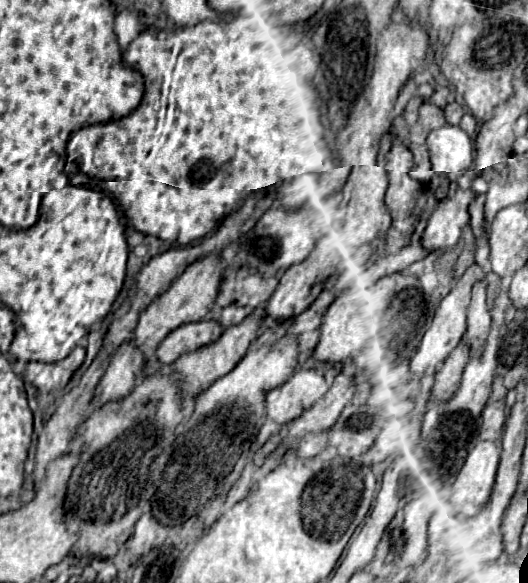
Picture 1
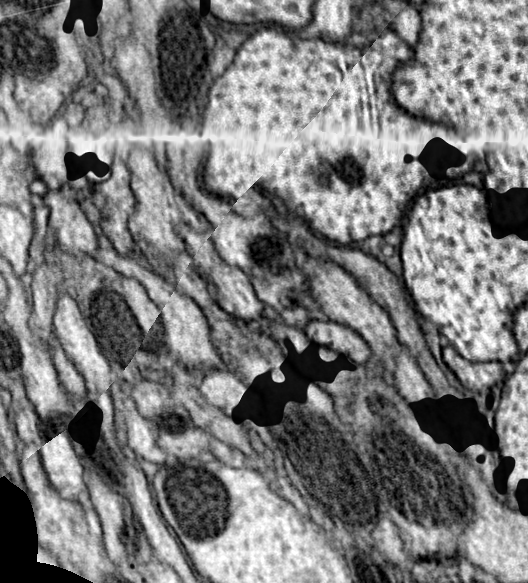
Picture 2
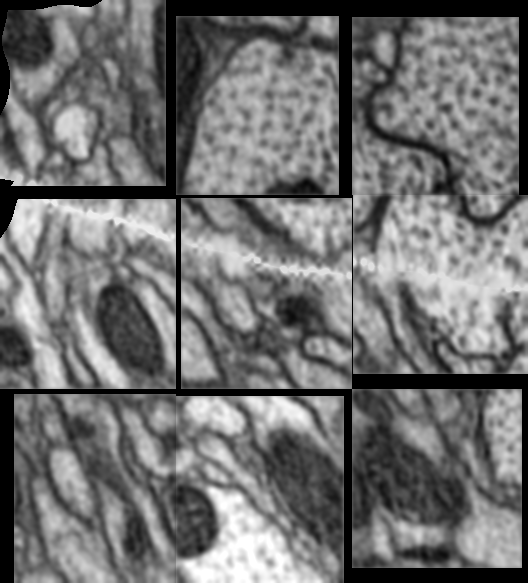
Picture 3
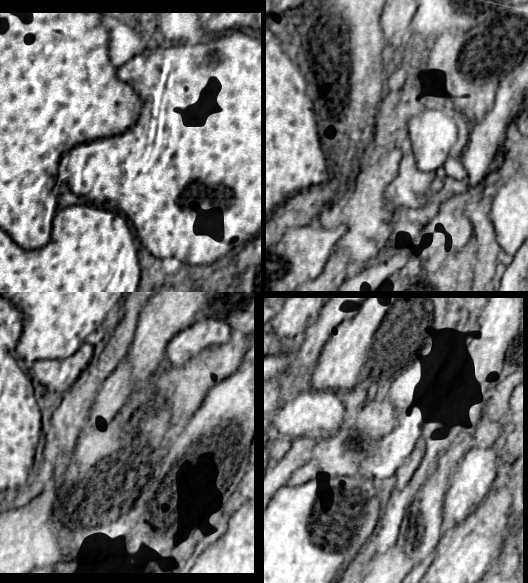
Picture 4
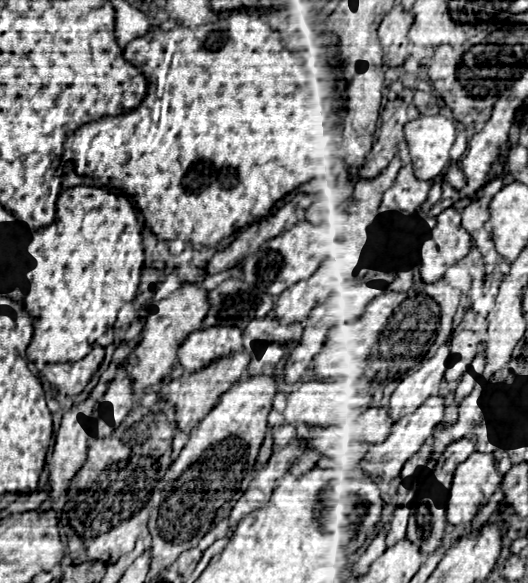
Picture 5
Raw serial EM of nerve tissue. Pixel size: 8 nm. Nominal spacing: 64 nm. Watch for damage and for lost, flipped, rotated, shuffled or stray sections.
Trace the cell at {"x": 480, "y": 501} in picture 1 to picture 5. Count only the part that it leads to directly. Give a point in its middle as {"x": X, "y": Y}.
{"x": 474, "y": 482}

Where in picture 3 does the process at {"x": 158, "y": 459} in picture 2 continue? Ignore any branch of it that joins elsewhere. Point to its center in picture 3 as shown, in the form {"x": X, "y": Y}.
{"x": 150, "y": 454}

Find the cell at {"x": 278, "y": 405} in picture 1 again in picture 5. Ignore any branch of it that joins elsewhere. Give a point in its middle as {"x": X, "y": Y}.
{"x": 320, "y": 404}

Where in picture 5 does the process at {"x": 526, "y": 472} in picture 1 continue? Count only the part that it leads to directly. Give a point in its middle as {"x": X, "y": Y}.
{"x": 515, "y": 485}

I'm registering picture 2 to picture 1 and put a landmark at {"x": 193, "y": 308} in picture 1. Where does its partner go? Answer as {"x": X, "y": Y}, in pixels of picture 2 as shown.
{"x": 334, "y": 308}

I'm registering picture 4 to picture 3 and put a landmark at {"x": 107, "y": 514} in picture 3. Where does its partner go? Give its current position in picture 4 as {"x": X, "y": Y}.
{"x": 437, "y": 513}

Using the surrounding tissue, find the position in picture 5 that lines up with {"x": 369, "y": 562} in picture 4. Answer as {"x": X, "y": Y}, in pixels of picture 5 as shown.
{"x": 375, "y": 563}

